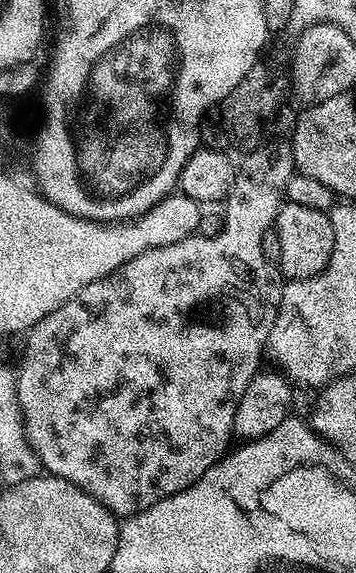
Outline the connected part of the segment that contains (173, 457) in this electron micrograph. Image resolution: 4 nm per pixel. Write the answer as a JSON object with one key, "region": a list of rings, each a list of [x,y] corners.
{"region":[[[256,63],[245,75],[244,81],[221,102],[221,119],[235,141],[266,142],[257,148],[256,154],[251,158],[246,176],[238,174],[234,177],[228,197],[230,224],[224,225],[222,232],[216,233],[215,236],[195,234],[180,242],[172,242],[172,246],[160,246],[156,250],[144,250],[144,254],[136,254],[136,258],[124,262],[124,266],[120,266],[112,274],[84,286],[84,290],[80,290],[72,299],[64,302],[64,306],[40,318],[40,322],[36,322],[29,332],[25,333],[26,353],[22,356],[22,365],[16,368],[25,437],[38,456],[41,467],[49,475],[59,476],[76,487],[83,488],[92,499],[113,512],[115,517],[134,516],[148,506],[160,502],[165,496],[171,496],[192,486],[211,466],[217,464],[231,447],[230,438],[235,435],[234,415],[253,376],[260,370],[262,352],[264,356],[282,301],[282,284],[276,275],[275,265],[265,260],[261,243],[264,232],[275,227],[278,209],[284,203],[280,195],[280,186],[284,186],[296,171],[293,151],[295,115],[275,114],[280,108],[279,101],[288,88],[288,80],[283,72],[284,68],[280,64]]]}

